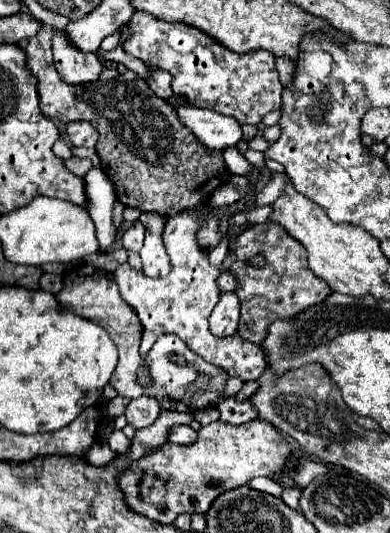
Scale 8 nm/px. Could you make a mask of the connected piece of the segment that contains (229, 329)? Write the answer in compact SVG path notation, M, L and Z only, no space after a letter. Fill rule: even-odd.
M223 293L219 303L215 305L209 323L211 323L211 333L215 337L231 337L237 333L239 327L239 299L235 293Z

